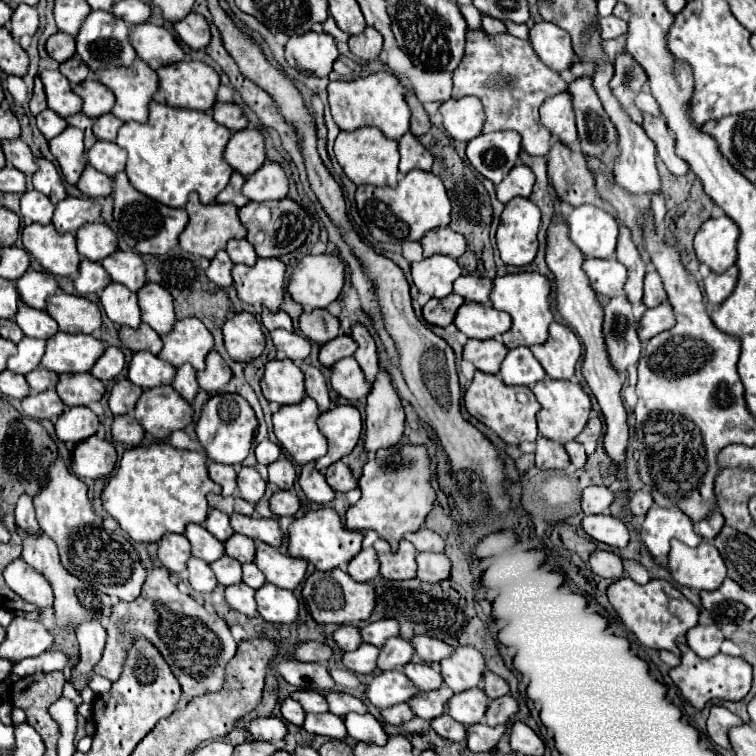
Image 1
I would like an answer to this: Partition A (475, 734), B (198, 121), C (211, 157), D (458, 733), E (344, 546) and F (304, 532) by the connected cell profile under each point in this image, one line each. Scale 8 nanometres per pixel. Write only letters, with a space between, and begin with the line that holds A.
A
B C
D
E F

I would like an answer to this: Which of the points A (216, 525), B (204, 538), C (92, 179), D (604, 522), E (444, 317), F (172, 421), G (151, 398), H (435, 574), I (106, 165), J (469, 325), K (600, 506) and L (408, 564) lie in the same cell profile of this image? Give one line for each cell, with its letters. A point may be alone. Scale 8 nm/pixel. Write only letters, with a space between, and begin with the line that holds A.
A
B
C
D
E
F G
H
I
J
K
L

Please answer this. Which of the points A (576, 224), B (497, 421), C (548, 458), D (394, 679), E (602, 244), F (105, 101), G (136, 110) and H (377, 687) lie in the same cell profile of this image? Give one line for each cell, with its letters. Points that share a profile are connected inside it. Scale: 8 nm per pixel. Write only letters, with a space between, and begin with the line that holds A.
A E
B
C
D H
F
G

